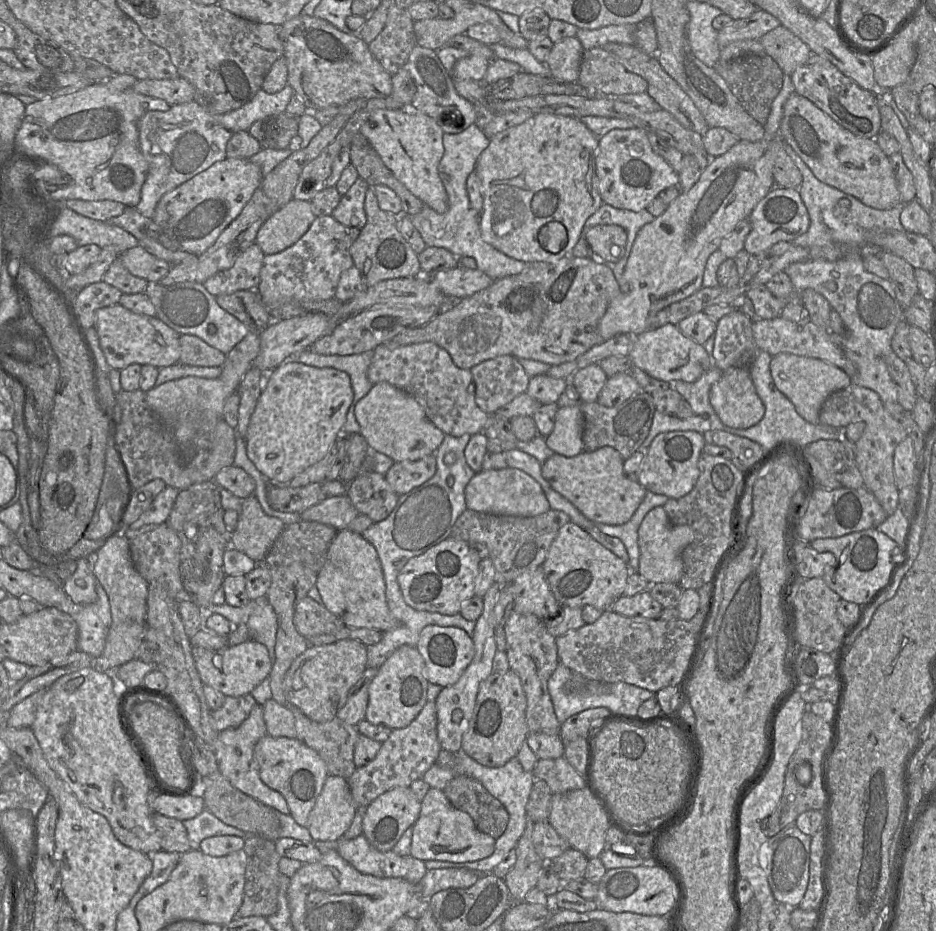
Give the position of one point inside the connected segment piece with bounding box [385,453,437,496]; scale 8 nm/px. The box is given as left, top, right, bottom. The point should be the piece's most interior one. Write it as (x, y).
(403, 477)

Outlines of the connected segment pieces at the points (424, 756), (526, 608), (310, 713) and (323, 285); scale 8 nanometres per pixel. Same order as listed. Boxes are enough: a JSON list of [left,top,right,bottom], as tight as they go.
[[347,702,441,808],[513,567,562,620],[283,640,368,723],[254,215,360,311]]

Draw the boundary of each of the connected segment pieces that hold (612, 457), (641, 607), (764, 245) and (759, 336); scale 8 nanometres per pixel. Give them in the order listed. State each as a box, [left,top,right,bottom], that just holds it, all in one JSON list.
[[542,446,647,525],[610,590,664,619],[744,186,810,256],[752,316,857,377]]

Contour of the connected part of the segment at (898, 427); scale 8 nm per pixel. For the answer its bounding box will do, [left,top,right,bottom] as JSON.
[819,383,908,515]

